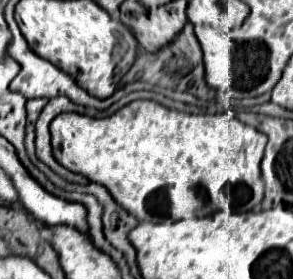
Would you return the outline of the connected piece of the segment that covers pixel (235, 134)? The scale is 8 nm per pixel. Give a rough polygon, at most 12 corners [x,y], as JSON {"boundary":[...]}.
{"boundary":[[132,101],[52,155],[138,221],[252,211],[264,133]]}

